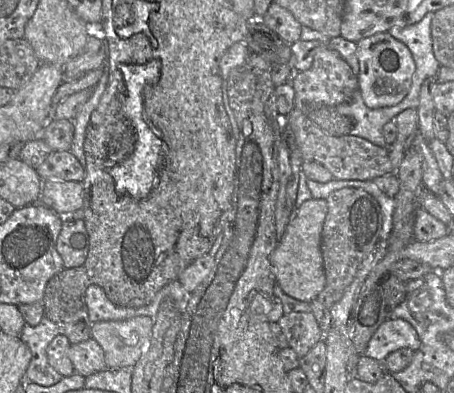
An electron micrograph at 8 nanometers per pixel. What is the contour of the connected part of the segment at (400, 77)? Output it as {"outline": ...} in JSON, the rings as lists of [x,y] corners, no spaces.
{"outline":[[[376,33],[356,42],[359,61],[357,80],[367,107],[377,109],[399,104],[409,93],[416,66],[409,48],[389,33]]]}

